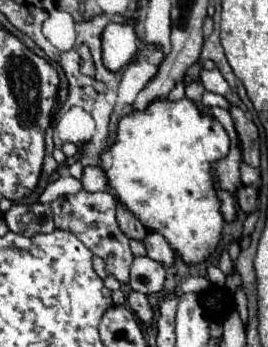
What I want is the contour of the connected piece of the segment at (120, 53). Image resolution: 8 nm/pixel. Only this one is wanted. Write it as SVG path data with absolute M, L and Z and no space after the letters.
M109 24L103 30L103 62L111 72L127 66L139 48L137 36L131 26Z

